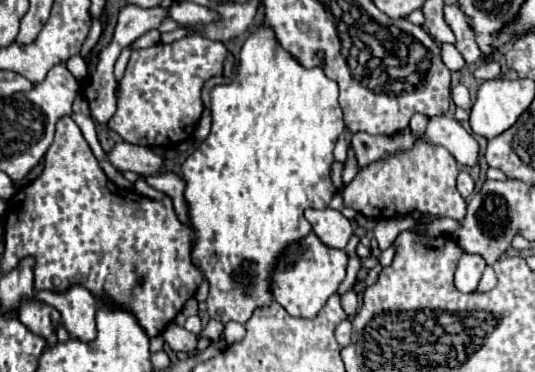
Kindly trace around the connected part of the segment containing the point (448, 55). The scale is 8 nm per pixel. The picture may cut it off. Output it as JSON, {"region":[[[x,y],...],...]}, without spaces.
{"region":[[[443,44],[441,46],[441,56],[443,56],[443,62],[449,70],[461,70],[465,66],[463,56],[459,54],[459,50],[453,44]]]}

